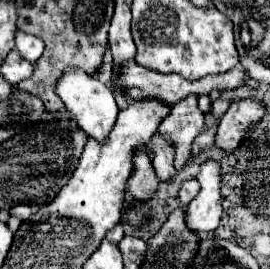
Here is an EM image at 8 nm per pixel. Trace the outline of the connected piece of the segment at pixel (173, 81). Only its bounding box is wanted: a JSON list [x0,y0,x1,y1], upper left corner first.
[121,60,245,104]

